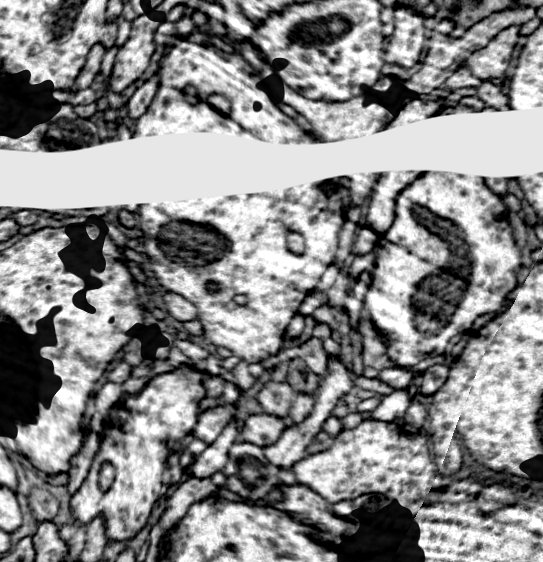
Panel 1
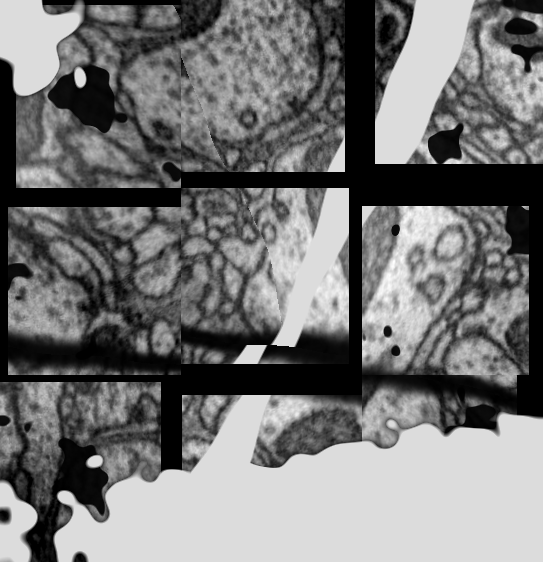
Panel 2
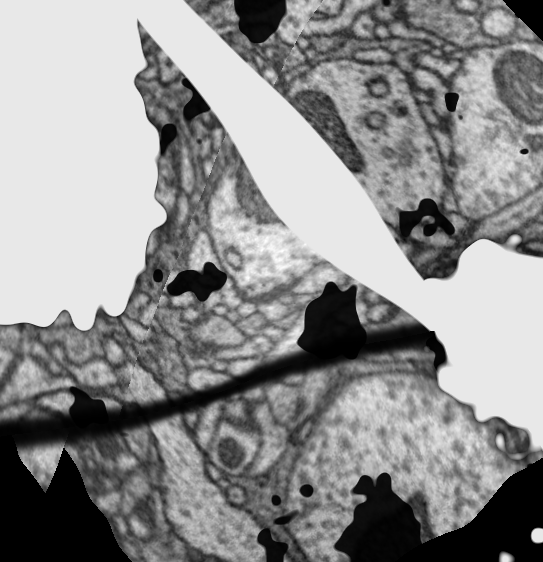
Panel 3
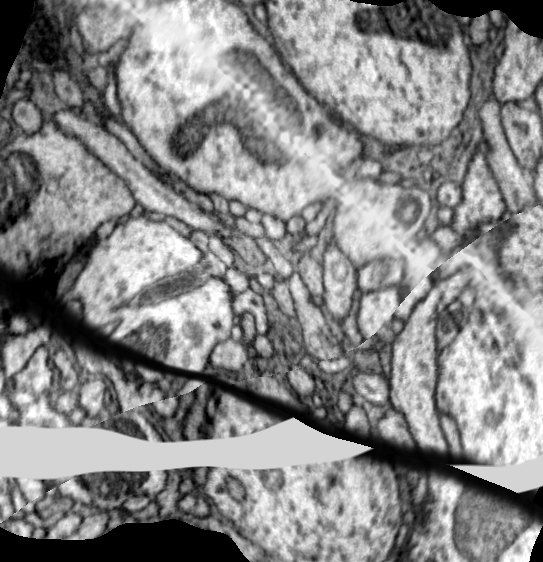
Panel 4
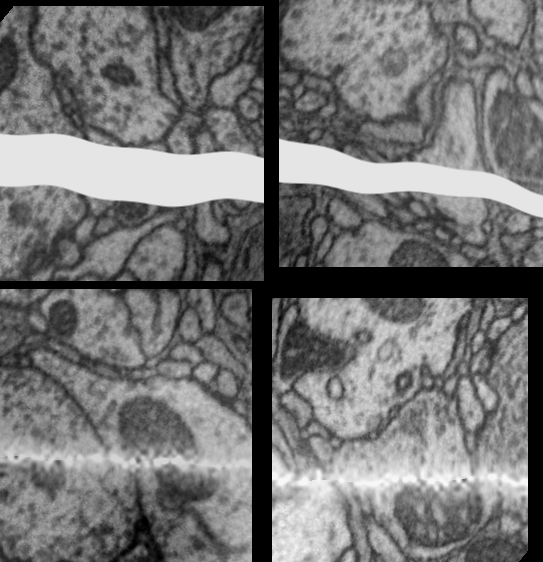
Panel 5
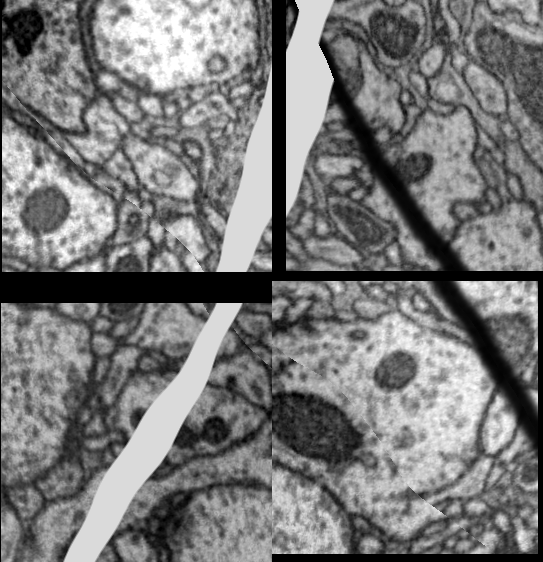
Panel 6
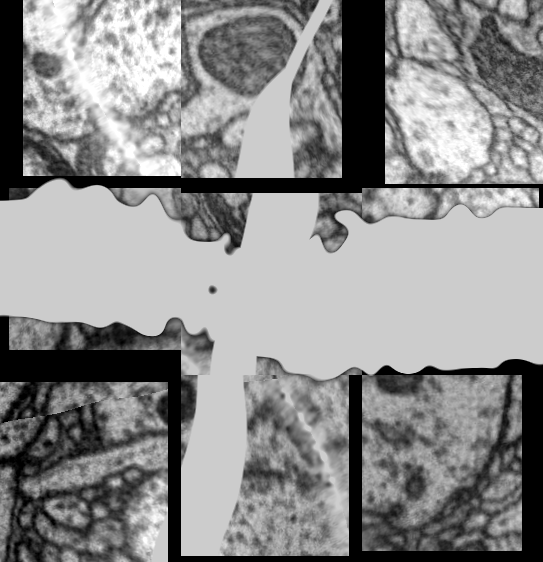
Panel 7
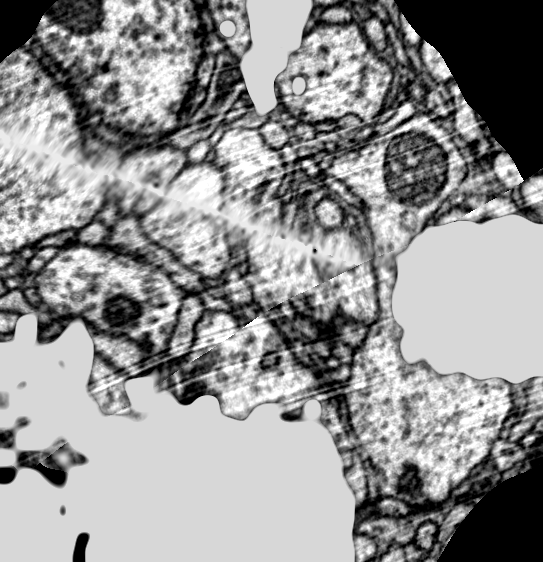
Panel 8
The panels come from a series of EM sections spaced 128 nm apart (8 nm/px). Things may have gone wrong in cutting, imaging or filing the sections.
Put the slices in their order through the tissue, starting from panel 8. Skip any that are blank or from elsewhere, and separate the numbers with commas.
8, 7, 6, 5, 4, 3, 2, 1

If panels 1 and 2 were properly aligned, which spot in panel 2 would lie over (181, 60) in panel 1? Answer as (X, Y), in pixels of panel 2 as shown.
(456, 235)

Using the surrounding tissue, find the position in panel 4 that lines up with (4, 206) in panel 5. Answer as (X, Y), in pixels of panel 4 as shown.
(538, 246)

